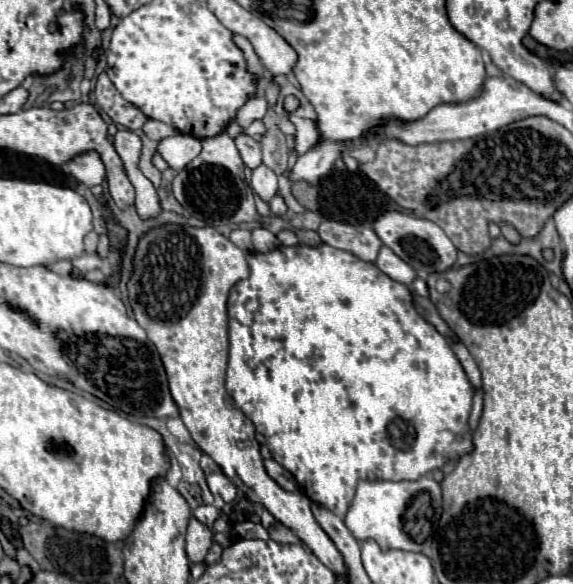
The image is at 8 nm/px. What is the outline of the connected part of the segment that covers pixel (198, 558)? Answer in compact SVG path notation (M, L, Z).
M190 518L188 532L186 532L186 554L192 562L204 562L204 556L208 554L212 546L212 530L198 522L196 518Z

